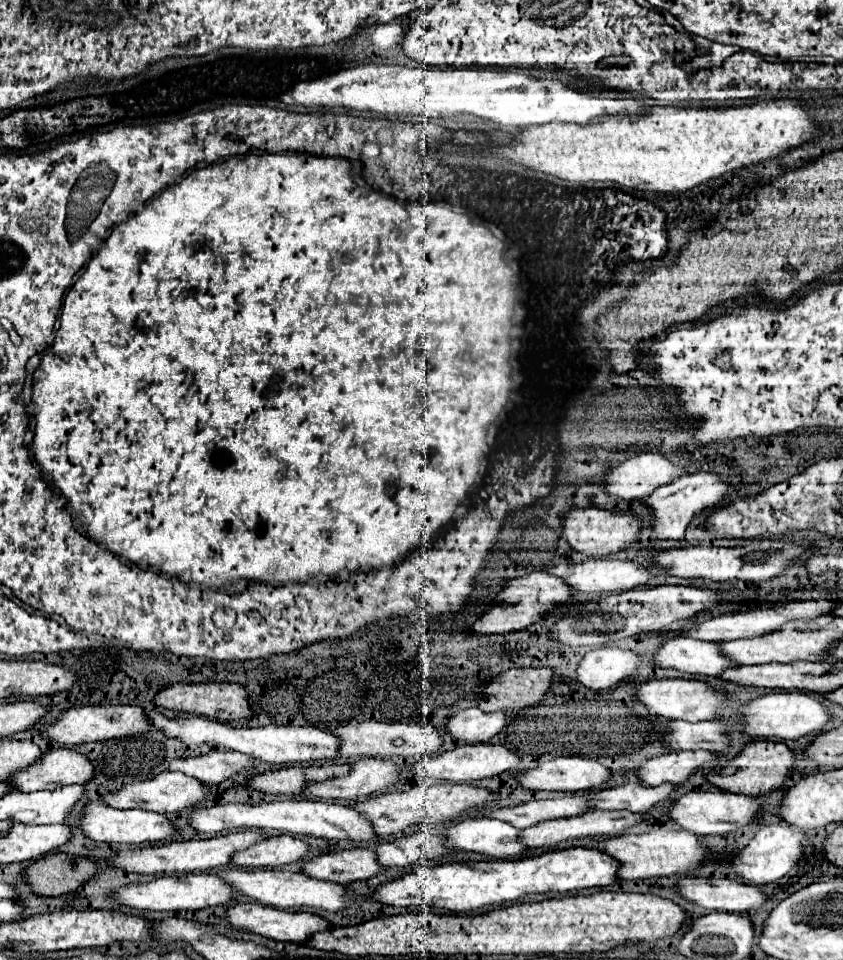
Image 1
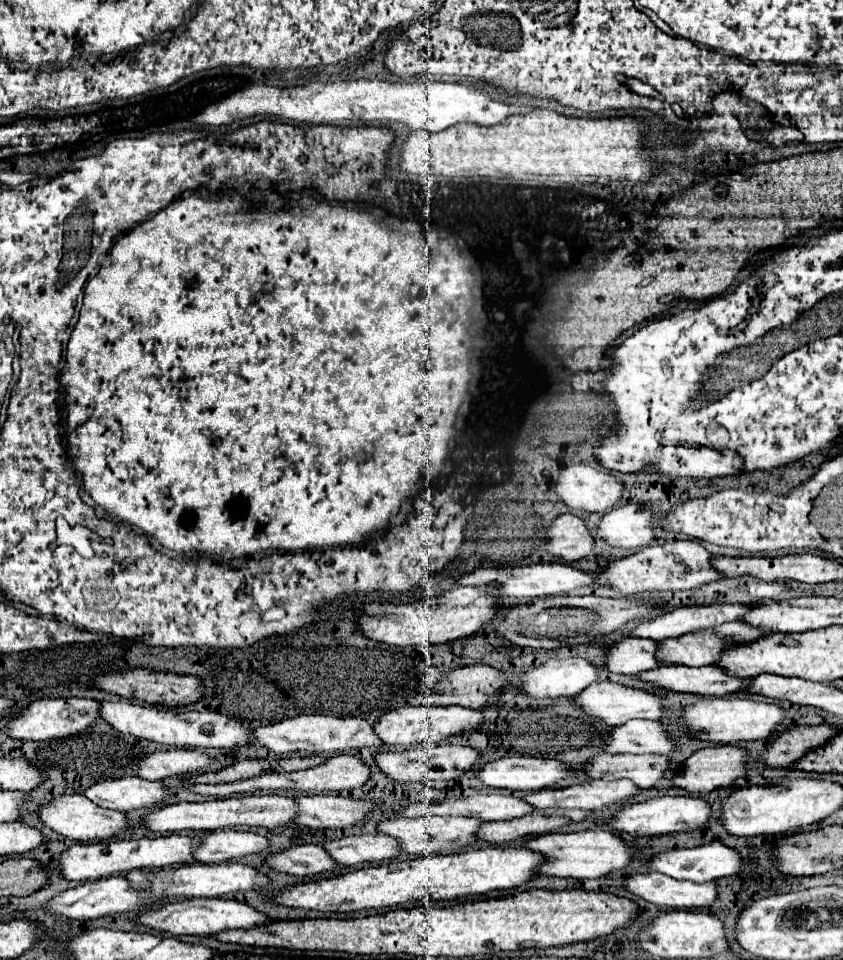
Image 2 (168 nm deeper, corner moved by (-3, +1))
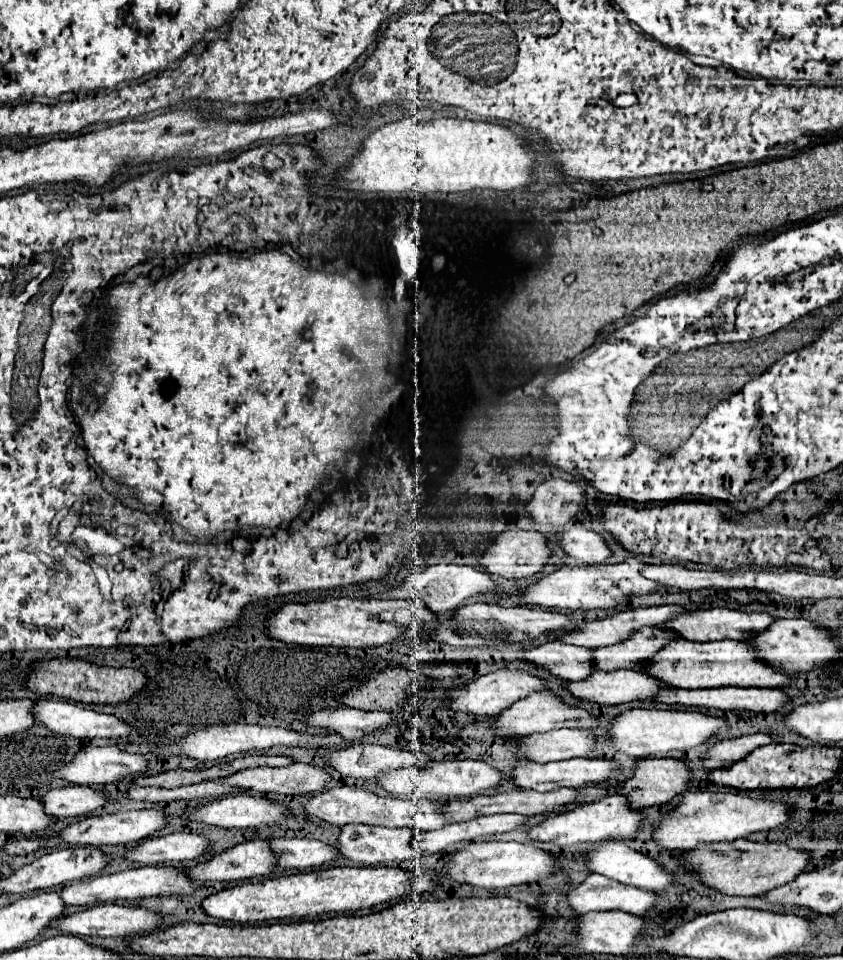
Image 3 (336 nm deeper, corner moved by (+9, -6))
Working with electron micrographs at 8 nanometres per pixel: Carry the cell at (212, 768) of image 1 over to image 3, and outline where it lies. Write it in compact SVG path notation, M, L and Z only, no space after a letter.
M86 746L70 762L58 766L52 776L78 786L102 786L142 774L146 764L146 758L140 758L138 754L124 754L116 746Z

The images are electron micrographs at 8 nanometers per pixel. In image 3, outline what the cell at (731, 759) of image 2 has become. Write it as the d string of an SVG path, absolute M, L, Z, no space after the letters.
M640 758L634 776L628 778L626 782L616 784L616 794L624 796L634 810L642 810L646 806L668 804L674 796L678 796L678 794L682 794L682 792L688 790L688 780L690 780L690 770L680 760L670 760L670 758Z

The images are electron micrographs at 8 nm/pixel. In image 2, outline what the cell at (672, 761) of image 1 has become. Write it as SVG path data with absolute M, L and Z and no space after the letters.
M596 755L584 771L590 779L632 779L638 787L654 787L670 771L668 755Z

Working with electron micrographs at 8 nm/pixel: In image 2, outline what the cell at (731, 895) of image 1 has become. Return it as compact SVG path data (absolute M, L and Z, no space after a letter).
M636 873L628 877L624 887L646 901L652 901L660 909L708 907L718 895L718 881L678 881L662 873Z

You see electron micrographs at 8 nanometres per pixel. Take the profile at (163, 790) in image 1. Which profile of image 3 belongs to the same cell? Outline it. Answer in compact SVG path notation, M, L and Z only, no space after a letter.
M64 786L44 792L40 802L44 812L54 818L88 816L106 804L106 794L104 790L94 790L88 786Z

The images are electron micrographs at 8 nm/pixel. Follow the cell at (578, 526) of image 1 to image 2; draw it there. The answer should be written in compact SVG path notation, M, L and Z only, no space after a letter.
M564 513L552 523L548 529L548 539L548 553L566 561L576 561L592 555L596 545L596 539L592 537L584 519L572 513Z

